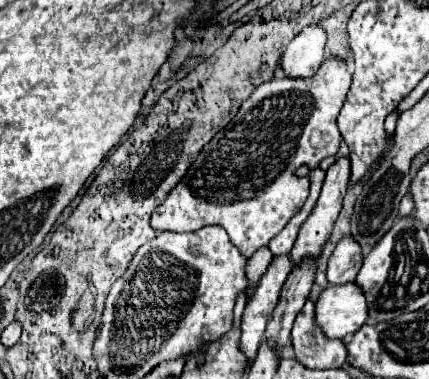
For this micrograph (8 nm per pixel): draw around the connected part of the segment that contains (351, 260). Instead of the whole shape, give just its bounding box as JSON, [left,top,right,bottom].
[326,236,362,284]

